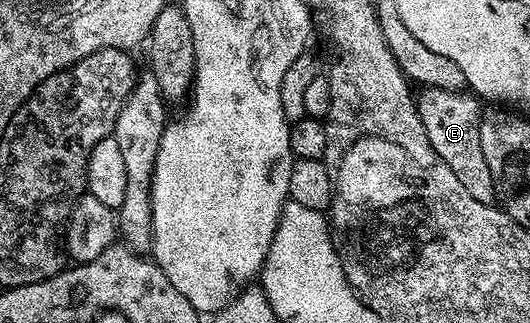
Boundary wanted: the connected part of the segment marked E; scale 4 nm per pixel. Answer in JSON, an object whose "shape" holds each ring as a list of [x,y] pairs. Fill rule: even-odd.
{"shape":[[[424,87],[422,91],[417,96],[417,107],[421,126],[425,126],[425,134],[429,138],[429,146],[433,146],[441,162],[445,162],[445,166],[449,166],[449,170],[457,174],[457,182],[461,182],[463,192],[469,194],[471,200],[482,204],[495,204],[493,178],[481,150],[480,101],[466,91],[454,92],[432,87]]]}

